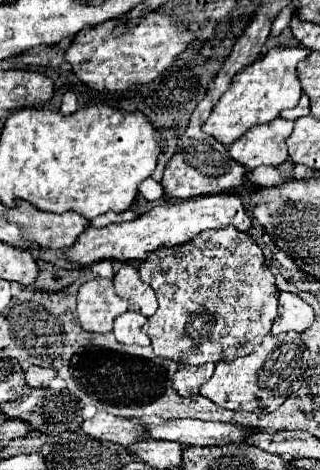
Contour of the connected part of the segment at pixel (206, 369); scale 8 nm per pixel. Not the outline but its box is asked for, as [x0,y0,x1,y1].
[173,362,215,396]

